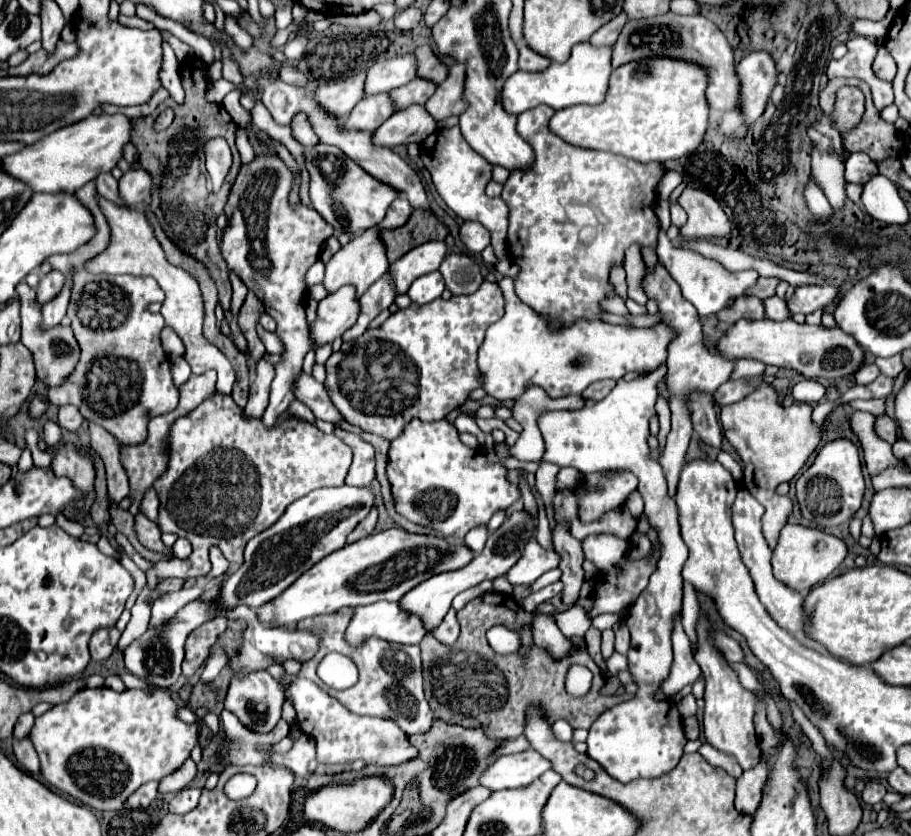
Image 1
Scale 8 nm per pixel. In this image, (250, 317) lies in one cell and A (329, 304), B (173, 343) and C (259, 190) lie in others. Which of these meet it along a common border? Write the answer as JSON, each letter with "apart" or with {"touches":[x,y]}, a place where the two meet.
{"A":"apart","B":"apart","C":{"touches":[258,300]}}

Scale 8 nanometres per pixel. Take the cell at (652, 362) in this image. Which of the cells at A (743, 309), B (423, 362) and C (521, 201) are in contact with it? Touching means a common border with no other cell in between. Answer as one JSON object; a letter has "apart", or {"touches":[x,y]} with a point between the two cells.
{"A":"apart","B":{"touches":[486,331]},"C":{"touches":[544,315]}}

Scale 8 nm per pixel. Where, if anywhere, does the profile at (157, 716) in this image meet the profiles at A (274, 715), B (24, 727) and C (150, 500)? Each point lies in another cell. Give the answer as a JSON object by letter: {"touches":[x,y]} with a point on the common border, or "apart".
{"A":"apart","B":{"touches":[31,728]},"C":"apart"}

